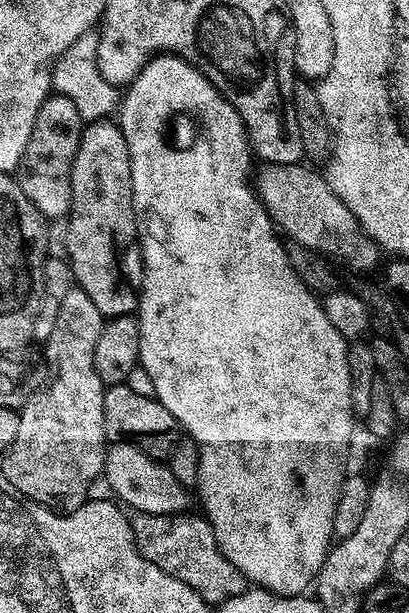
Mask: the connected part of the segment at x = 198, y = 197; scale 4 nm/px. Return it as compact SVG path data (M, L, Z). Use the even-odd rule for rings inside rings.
M173 55L152 57L125 90L116 110L116 124L121 127L128 143L132 167L132 203L134 218L138 220L137 240L140 245L142 241L142 289L140 285L136 310L140 331L138 360L141 372L146 372L153 396L164 407L168 407L168 411L172 411L175 422L179 426L183 425L186 428L183 430L199 446L206 448L207 445L210 448L210 453L200 452L196 492L202 500L201 512L214 528L214 538L228 563L236 567L247 582L269 593L277 593L279 597L305 594L309 590L306 588L315 584L335 540L336 503L342 483L348 476L346 457L349 455L349 441L356 434L352 395L349 394L348 341L329 322L321 300L293 273L288 249L282 246L283 238L276 232L270 214L252 188L251 178L250 181L246 178L250 173L252 150L240 115L196 66Z

